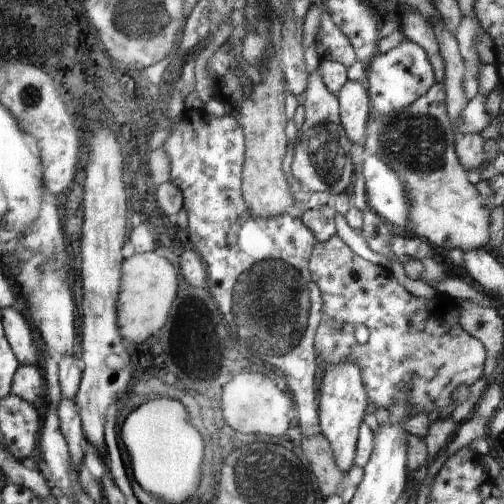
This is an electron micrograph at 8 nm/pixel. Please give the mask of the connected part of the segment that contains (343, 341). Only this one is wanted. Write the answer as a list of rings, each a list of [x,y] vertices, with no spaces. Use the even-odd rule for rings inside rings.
[[[337,235],[326,242],[316,242],[308,269],[322,298],[320,326],[317,327],[313,342],[316,355],[328,365],[352,360],[360,368],[362,384],[368,394],[369,403],[388,409],[400,394],[406,392],[410,398],[410,417],[417,414],[432,414],[436,410],[440,414],[439,418],[448,418],[457,407],[452,392],[458,386],[471,387],[483,376],[487,358],[486,348],[478,338],[467,334],[458,324],[458,320],[454,322],[448,320],[448,318],[458,318],[459,304],[452,296],[436,293],[436,296],[430,300],[414,297],[394,278],[390,269],[371,264],[358,254],[354,254]],[[430,318],[432,322],[436,320],[440,322],[442,318],[442,336],[440,336],[440,328],[434,332],[432,328],[428,330],[428,326],[420,326],[420,324],[428,324]],[[336,323],[341,325],[339,329],[335,328]],[[360,325],[366,326],[370,331],[370,338],[366,344],[358,343],[354,336],[356,327]]]

